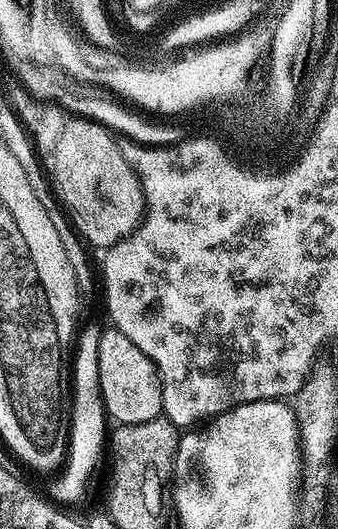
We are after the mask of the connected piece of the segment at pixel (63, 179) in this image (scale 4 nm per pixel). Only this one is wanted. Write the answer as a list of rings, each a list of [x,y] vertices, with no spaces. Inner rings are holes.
[[[74,115],[71,118],[70,122],[66,121],[61,126],[57,139],[48,149],[50,153],[49,184],[78,237],[87,246],[95,245],[99,251],[105,251],[137,228],[138,222],[144,215],[142,188],[138,184],[138,177],[123,158],[119,142],[114,142],[115,134],[109,128],[81,115]]]

